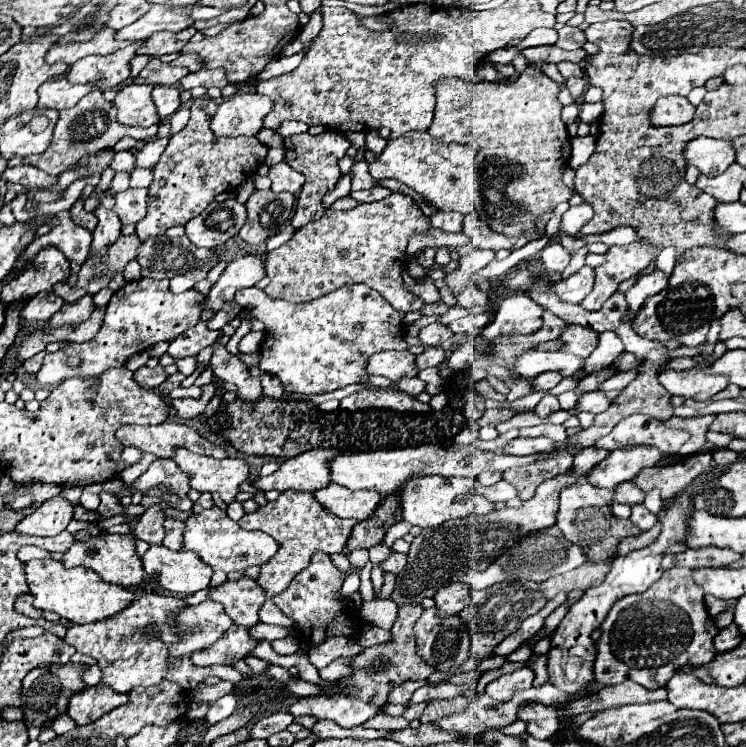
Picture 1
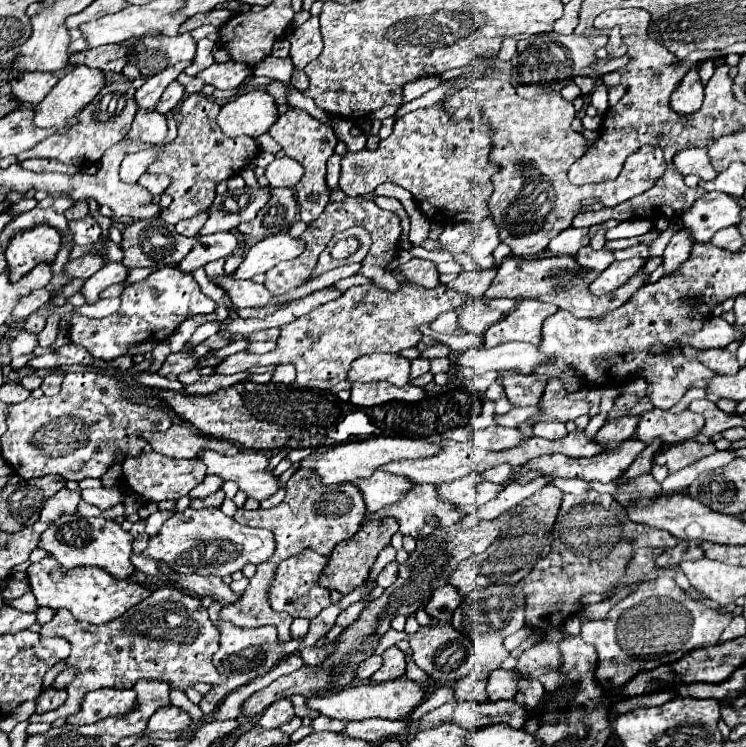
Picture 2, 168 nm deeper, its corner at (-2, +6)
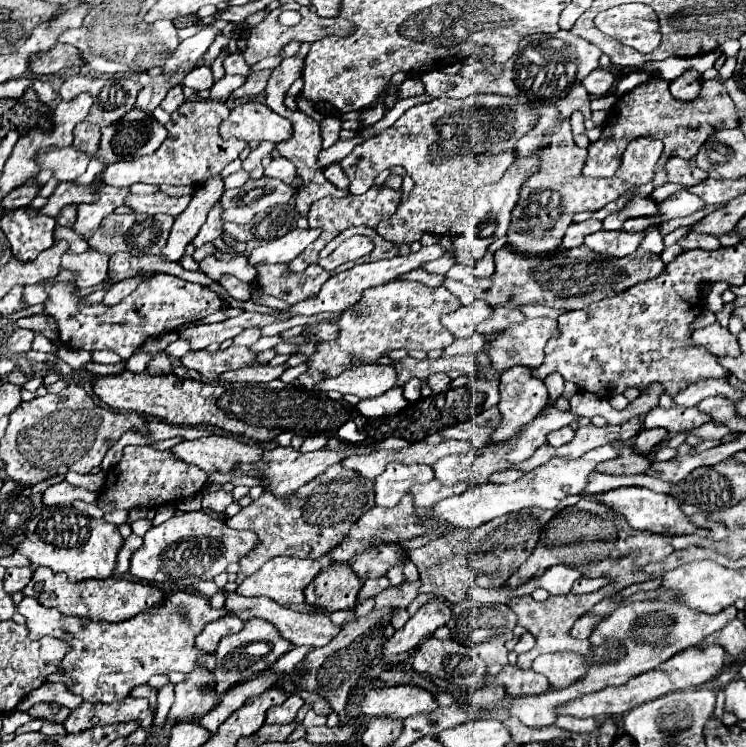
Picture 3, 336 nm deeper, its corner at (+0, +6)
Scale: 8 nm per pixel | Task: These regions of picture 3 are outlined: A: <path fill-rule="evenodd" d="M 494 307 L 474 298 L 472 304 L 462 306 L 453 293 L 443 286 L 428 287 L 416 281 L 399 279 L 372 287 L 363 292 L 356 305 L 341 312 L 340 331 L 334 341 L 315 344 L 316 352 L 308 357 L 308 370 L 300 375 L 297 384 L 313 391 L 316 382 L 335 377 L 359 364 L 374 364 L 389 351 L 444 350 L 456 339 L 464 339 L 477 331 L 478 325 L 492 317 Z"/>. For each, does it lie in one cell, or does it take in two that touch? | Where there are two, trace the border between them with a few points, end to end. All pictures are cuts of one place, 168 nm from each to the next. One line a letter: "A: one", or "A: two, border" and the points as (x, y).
A: two, border (461, 306), (453, 312), (445, 314), (440, 319), (440, 322), (456, 338)

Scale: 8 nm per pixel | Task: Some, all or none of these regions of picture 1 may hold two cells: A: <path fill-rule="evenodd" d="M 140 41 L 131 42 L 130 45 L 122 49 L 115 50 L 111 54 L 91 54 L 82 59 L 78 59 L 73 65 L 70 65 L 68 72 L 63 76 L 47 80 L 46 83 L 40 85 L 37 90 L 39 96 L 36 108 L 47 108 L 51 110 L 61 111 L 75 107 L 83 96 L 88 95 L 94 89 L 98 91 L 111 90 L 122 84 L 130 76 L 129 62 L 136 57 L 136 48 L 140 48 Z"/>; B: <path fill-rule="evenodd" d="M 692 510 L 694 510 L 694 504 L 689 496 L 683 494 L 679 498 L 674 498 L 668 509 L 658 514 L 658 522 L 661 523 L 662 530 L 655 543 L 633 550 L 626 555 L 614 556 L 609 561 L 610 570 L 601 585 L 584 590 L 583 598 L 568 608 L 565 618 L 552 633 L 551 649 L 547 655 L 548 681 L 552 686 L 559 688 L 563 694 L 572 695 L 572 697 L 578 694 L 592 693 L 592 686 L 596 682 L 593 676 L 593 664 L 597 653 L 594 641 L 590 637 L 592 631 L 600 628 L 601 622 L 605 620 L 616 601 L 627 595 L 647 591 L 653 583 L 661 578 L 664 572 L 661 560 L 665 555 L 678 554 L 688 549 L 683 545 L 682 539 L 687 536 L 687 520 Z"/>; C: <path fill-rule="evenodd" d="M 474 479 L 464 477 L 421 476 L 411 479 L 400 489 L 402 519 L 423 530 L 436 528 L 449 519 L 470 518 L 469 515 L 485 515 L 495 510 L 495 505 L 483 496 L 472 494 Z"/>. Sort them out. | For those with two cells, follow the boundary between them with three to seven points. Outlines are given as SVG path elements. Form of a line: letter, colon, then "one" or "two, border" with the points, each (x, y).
A: two, border (66, 74), (65, 77), (68, 82), (73, 84), (90, 83), (95, 88)
B: one
C: one

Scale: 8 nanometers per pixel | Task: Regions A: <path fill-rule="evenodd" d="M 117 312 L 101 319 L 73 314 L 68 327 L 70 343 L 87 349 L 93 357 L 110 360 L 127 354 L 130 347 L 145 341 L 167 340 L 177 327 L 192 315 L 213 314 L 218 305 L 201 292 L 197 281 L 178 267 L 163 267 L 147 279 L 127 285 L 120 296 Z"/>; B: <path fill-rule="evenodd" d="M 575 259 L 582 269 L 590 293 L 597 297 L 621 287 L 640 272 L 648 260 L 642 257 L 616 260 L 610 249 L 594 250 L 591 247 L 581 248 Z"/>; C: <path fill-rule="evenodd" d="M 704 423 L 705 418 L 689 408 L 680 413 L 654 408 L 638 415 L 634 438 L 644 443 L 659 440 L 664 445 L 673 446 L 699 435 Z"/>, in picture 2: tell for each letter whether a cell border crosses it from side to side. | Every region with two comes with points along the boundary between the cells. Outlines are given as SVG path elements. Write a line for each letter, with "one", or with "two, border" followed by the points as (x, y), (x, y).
A: one
B: two, border (616, 260), (609, 264), (588, 284)
C: one

